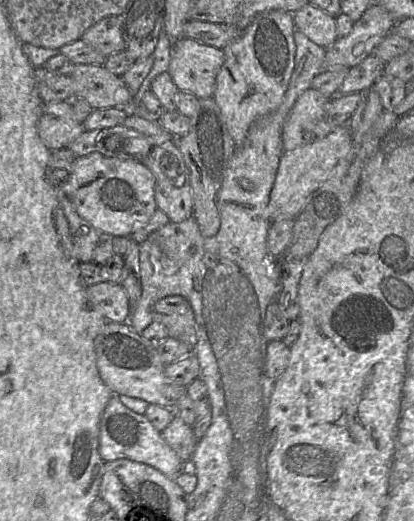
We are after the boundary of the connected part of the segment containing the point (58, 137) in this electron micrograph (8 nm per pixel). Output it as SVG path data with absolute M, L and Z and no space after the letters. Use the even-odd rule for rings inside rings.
M70 101L45 102L38 121L38 134L50 150L67 148L85 128L77 121Z

